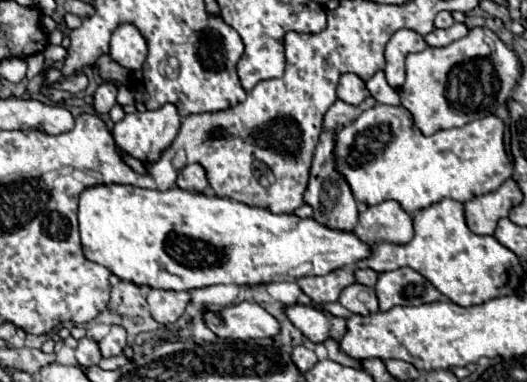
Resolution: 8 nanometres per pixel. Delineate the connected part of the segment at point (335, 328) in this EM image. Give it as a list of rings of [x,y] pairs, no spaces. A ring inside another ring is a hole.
[[[294,305],[286,309],[286,315],[312,343],[322,343],[326,337],[334,337],[338,341],[346,331],[346,321],[342,317],[322,313],[314,307]]]

